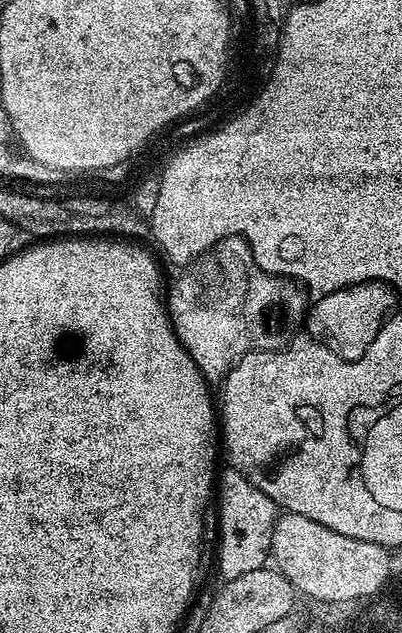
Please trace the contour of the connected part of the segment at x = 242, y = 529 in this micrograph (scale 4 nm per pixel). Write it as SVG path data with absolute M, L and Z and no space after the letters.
M226 466L220 472L215 491L218 496L221 494L221 500L217 503L217 567L221 570L221 579L226 581L239 578L245 573L250 573L251 570L264 568L271 555L269 546L273 536L273 527L279 518L277 503L271 497L267 497L263 489L251 485L248 475L231 466Z

